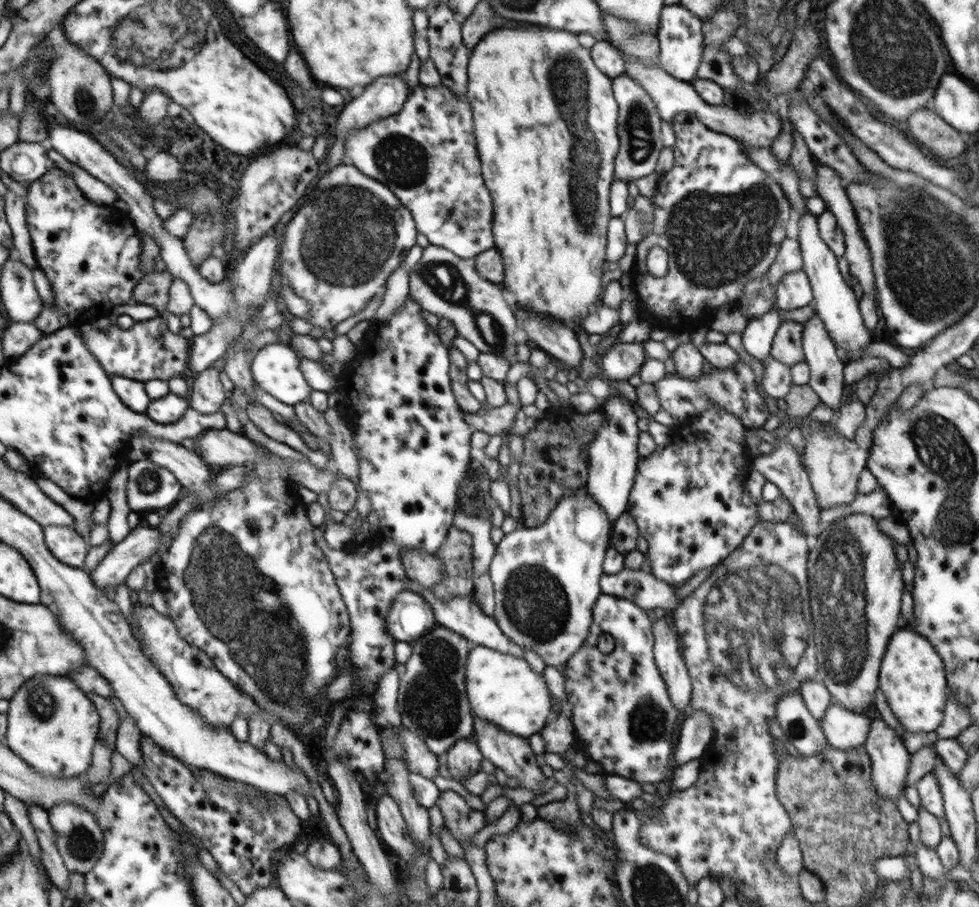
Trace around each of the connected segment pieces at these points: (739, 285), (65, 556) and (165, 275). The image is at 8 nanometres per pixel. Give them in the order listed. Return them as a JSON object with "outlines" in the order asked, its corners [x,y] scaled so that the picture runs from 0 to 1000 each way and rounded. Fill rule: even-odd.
{"outlines":[[[[696,123],[686,131],[686,140],[689,147],[691,157],[687,161],[688,183],[679,191],[675,192],[672,200],[670,214],[665,217],[665,222],[669,227],[667,250],[665,258],[651,269],[648,277],[650,279],[649,288],[652,293],[652,309],[648,307],[650,313],[649,322],[656,337],[656,341],[662,343],[670,351],[673,351],[674,356],[682,362],[688,362],[691,357],[711,351],[717,345],[726,345],[727,343],[740,337],[741,335],[751,335],[757,327],[756,322],[759,321],[761,313],[769,307],[774,307],[777,302],[783,302],[787,292],[791,289],[795,280],[799,266],[804,261],[804,252],[806,243],[808,241],[809,230],[808,224],[801,214],[797,203],[782,192],[773,181],[770,181],[762,170],[758,168],[754,154],[726,143],[721,140],[716,131],[711,130],[706,123]],[[666,271],[675,271],[682,278],[682,301],[678,305],[670,305],[660,298],[660,282]]],[[[46,580],[46,598],[54,612],[69,624],[86,626],[92,603],[86,591],[68,580]]],[[[170,297],[165,300],[155,298],[148,301],[137,319],[135,333],[156,337],[166,347],[171,342],[177,308]]]]}

